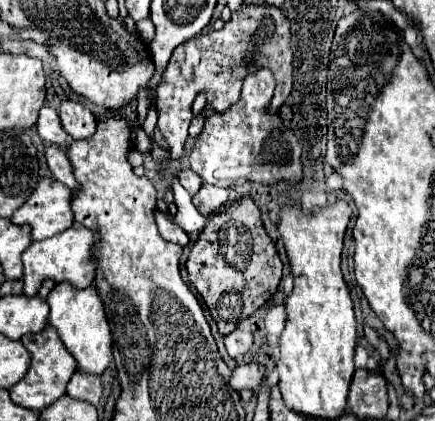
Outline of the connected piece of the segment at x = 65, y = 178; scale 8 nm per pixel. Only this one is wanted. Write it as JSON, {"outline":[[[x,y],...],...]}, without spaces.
{"outline":[[[49,147],[49,149],[45,149],[45,157],[47,157],[47,165],[49,165],[53,177],[57,181],[61,181],[63,185],[67,185],[71,191],[77,191],[77,179],[73,175],[73,167],[71,167],[65,151],[59,147]]]}

